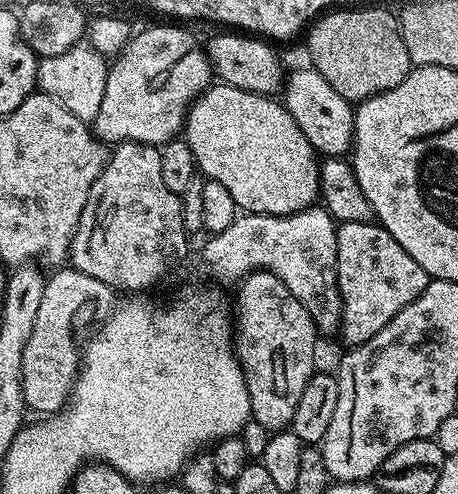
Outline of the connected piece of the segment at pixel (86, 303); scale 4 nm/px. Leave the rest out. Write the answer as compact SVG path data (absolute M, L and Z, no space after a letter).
M72 266L62 267L60 270L54 271L57 272L54 276L50 275L45 282L45 289L43 290L43 302L39 302L39 314L35 314L35 326L31 330L31 338L27 338L27 346L23 346L23 366L21 367L21 389L23 390L23 398L25 399L26 405L30 409L33 408L37 412L37 414L52 414L55 412L61 411L65 406L65 401L69 399L69 393L73 390L73 381L77 379L77 373L79 371L79 365L82 358L82 353L79 351L79 344L77 348L77 336L73 331L76 330L77 324L85 324L89 319L93 316L93 303L96 302L99 307L105 311L105 314L112 313L115 307L115 299L113 300L113 296L115 296L114 289L109 288L103 282L99 282L99 278L91 278L87 274L83 274L82 272L77 271L76 268Z

